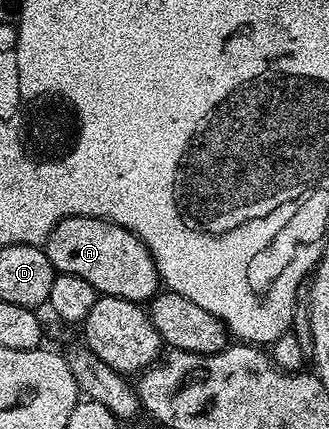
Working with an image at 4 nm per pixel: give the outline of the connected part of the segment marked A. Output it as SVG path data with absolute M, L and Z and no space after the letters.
M64 218L57 222L56 227L48 233L46 243L48 259L52 261L52 267L62 274L82 276L82 280L96 289L97 295L118 296L122 300L147 304L161 289L160 273L156 267L156 261L148 251L148 245L139 236L132 233L125 226L119 226L116 222L108 222L105 218Z

